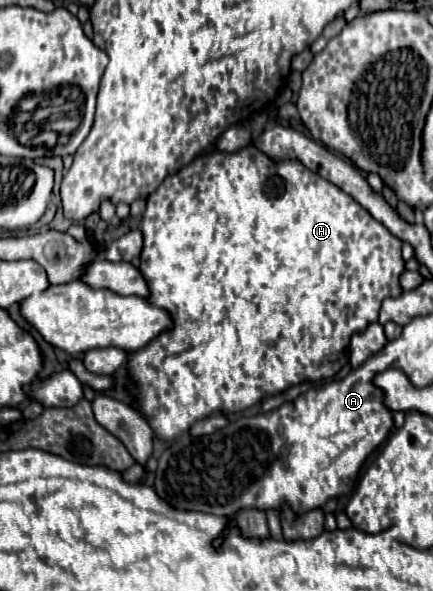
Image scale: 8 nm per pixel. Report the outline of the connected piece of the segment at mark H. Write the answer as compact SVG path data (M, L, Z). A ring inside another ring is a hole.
M252 145L236 153L208 153L204 157L196 157L190 165L182 167L178 173L168 175L160 187L148 195L148 205L140 225L144 233L144 249L140 271L150 285L150 303L156 307L164 307L172 319L174 329L162 333L144 349L136 351L128 359L128 367L134 379L134 393L138 397L136 409L142 411L152 425L154 433L162 439L174 439L182 431L190 429L190 425L202 417L212 415L214 411L242 411L258 403L266 395L282 393L292 385L302 381L318 381L334 377L346 365L344 349L350 343L350 337L356 331L362 331L368 323L378 319L380 303L386 297L398 297L402 293L398 275L404 271L404 259L400 257L402 241L394 237L380 221L376 221L362 205L358 205L350 195L338 189L334 183L318 177L318 173L306 169L300 161L274 161Z

